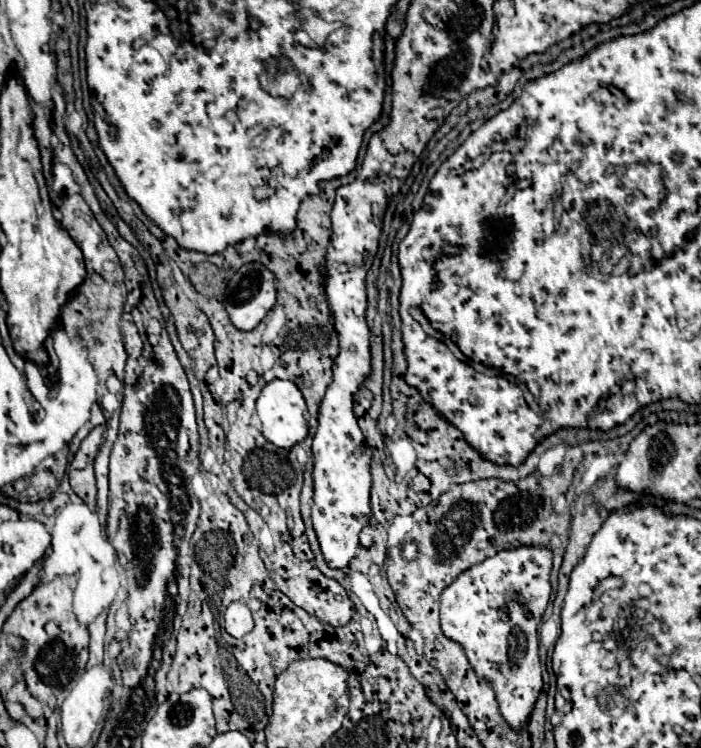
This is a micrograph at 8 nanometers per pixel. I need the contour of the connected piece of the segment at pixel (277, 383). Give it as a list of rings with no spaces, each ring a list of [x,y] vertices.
[[[273,379],[269,381],[263,389],[261,389],[261,395],[257,399],[257,415],[263,423],[263,437],[281,447],[281,449],[289,449],[293,447],[295,443],[303,441],[307,437],[307,423],[303,419],[303,411],[305,411],[305,401],[303,401],[303,395],[299,393],[297,385],[291,383],[291,381],[283,381],[283,379]]]

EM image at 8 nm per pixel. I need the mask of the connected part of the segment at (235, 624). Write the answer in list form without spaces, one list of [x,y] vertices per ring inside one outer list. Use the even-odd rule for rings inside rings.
[[[239,601],[231,603],[225,613],[225,631],[233,637],[245,635],[245,619],[251,619],[251,611]]]

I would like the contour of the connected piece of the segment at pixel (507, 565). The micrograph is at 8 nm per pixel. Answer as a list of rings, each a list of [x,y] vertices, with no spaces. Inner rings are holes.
[[[519,547],[513,551],[497,553],[487,561],[463,571],[443,593],[441,593],[441,631],[447,639],[459,643],[473,667],[473,671],[483,677],[497,695],[499,711],[513,731],[527,727],[533,713],[535,701],[541,693],[541,663],[539,663],[539,639],[537,625],[549,603],[551,585],[551,551],[539,547]]]

